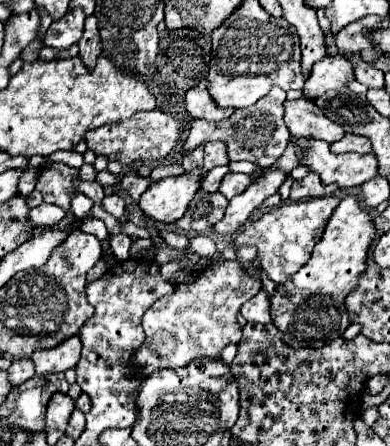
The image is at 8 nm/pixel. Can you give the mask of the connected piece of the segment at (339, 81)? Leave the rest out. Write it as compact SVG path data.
M337 55L337 57L323 57L313 65L311 77L305 81L303 97L305 99L317 99L329 89L339 89L343 85L349 85L353 81L353 67L351 63Z

